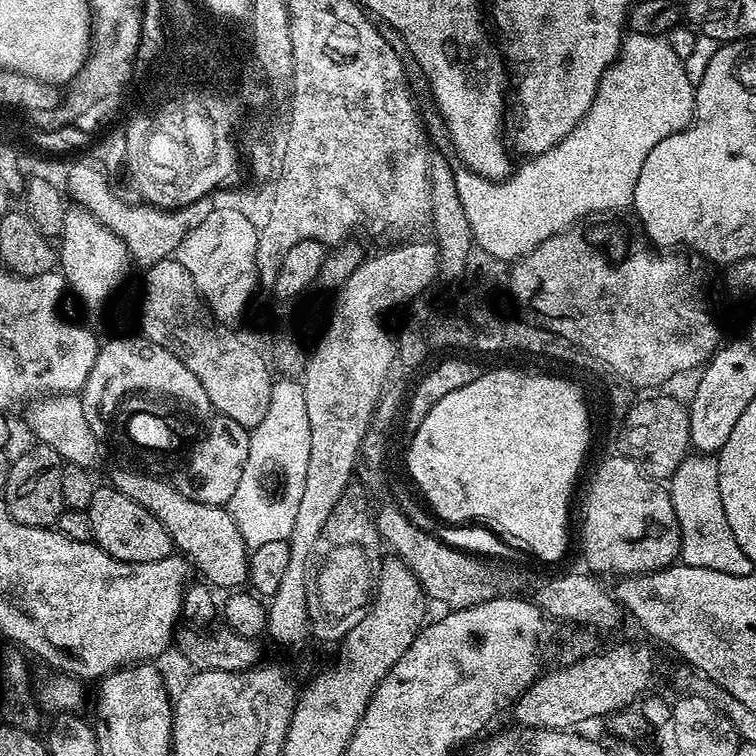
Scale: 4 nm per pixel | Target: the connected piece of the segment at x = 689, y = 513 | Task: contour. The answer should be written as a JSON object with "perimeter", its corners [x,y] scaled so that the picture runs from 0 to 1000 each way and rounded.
{"perimeter":[[[911,601],[897,616],[882,648],[892,680],[897,680],[898,739],[903,745],[972,762],[985,762],[997,754],[996,741],[976,722],[976,712],[971,712],[971,701],[966,701],[966,690],[960,690],[960,675],[955,675],[952,610],[946,602]]]}

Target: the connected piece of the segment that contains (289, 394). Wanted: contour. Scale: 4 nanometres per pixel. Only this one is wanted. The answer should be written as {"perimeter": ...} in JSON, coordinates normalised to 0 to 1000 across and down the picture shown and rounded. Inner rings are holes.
{"perimeter":[[[384,500],[370,501],[361,507],[352,553],[332,567],[329,606],[320,622],[315,646],[299,668],[329,726],[348,722],[351,717],[373,717],[386,708],[389,680],[394,680],[399,648],[405,648],[405,622],[410,618],[410,553],[405,553],[405,526],[396,507],[389,508]],[[360,615],[376,634],[376,652],[372,656],[358,656],[344,642],[349,623]]]}

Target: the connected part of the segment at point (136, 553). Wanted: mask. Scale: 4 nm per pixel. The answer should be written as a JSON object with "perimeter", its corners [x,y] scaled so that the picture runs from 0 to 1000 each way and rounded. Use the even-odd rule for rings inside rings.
{"perimeter":[[[147,643],[128,644],[114,676],[122,697],[122,714],[140,733],[173,746],[209,743],[214,738],[229,734],[228,712],[216,698],[214,690],[176,659],[159,652],[156,647]]]}

